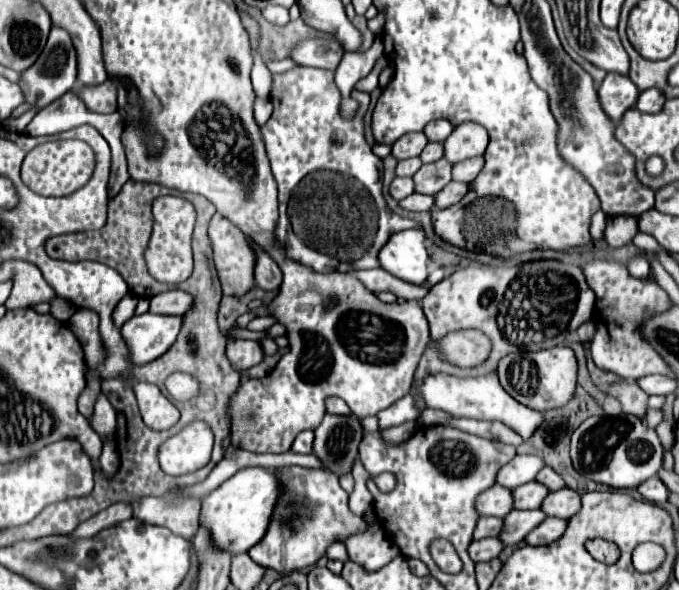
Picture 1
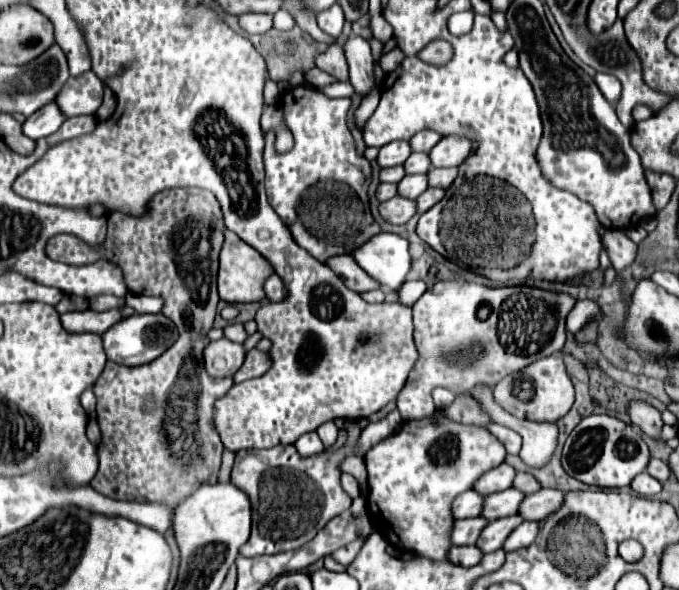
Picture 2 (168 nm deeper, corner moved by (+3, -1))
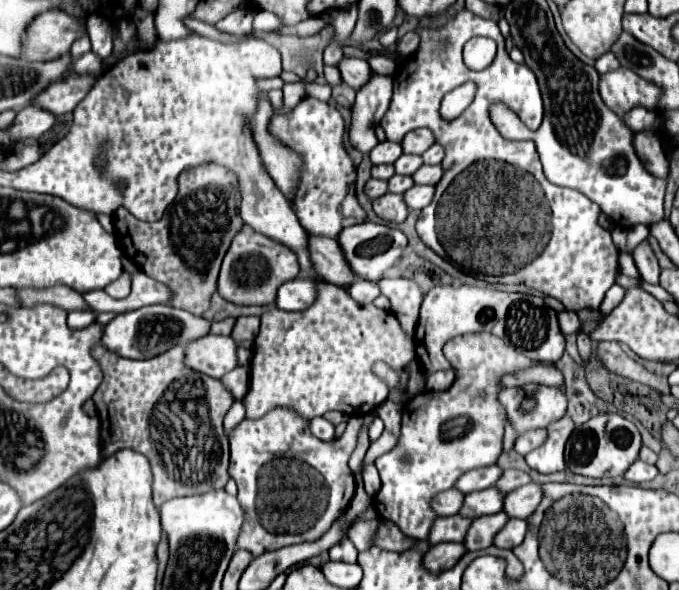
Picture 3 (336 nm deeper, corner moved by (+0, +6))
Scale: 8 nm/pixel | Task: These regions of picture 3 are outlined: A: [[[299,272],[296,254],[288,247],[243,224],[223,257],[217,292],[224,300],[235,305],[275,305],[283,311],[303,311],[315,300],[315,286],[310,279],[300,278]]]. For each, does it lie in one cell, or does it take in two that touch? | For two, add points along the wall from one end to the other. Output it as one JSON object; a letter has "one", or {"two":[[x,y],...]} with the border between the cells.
{"A":{"two":[[298,276],[285,280],[276,288],[274,304]]}}

